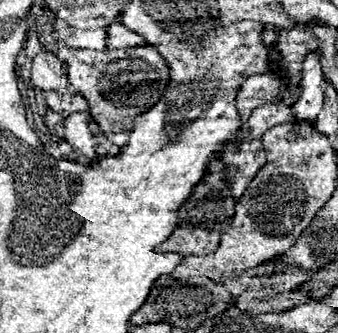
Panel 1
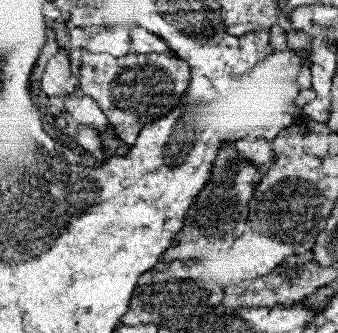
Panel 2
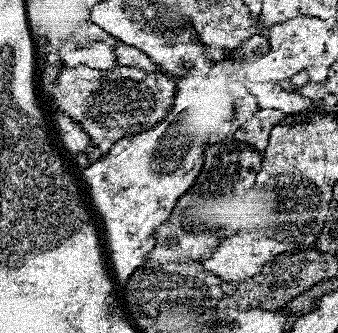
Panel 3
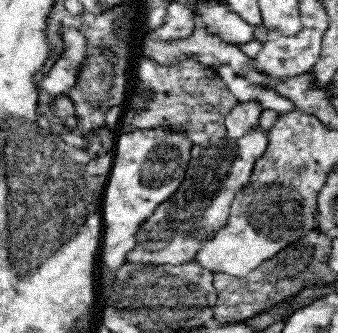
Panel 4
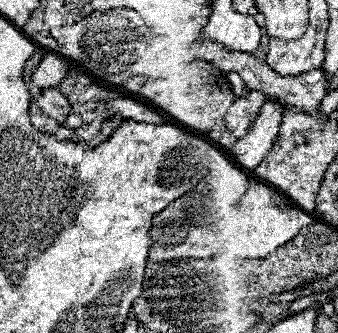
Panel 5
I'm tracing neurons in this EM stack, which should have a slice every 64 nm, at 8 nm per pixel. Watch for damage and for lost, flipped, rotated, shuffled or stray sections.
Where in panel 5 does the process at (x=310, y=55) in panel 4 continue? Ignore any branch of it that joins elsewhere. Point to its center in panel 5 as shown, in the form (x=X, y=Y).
(x=288, y=58)

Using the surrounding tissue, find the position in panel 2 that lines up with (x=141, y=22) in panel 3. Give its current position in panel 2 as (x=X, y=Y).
(x=167, y=8)

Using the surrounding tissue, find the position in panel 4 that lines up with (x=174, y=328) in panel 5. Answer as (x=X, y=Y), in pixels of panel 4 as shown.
(x=145, y=332)

